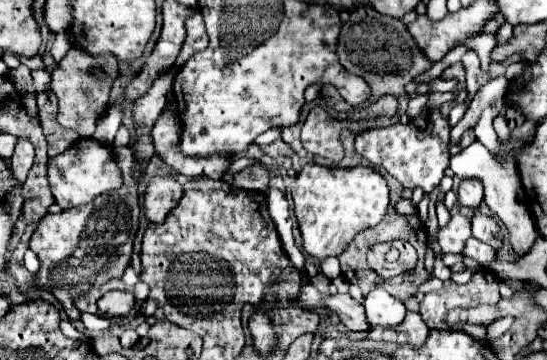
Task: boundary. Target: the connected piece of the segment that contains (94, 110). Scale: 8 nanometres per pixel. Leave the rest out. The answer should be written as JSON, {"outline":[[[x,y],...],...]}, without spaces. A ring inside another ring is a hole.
{"outline":[[[71,47],[67,51],[67,55],[59,61],[57,69],[51,73],[51,91],[59,99],[57,121],[67,129],[77,131],[81,137],[91,137],[101,113],[105,113],[105,107],[109,103],[109,89],[112,88],[113,81],[118,75],[115,57],[111,57],[111,55],[93,57],[93,55],[87,55],[85,51],[75,51]],[[93,65],[103,65],[103,69],[109,77],[103,81],[97,81],[91,75]]]}

